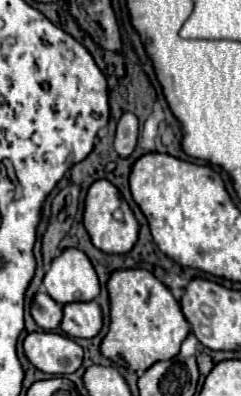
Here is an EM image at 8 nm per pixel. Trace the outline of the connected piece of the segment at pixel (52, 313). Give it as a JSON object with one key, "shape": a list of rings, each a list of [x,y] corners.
{"shape":[[[38,290],[30,306],[30,314],[42,330],[54,330],[62,320],[62,306],[56,304],[56,300],[52,300],[44,290]]]}

